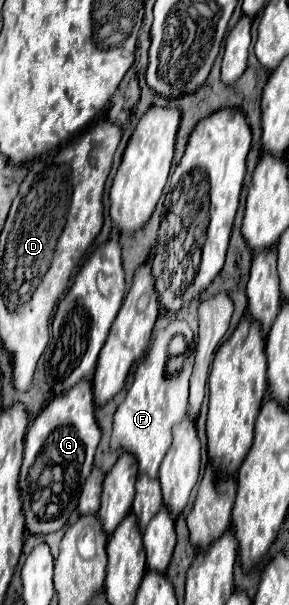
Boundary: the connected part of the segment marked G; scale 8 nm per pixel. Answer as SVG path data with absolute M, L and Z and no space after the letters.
M83 380L69 392L55 396L27 432L25 458L19 476L25 526L29 534L57 532L77 508L81 486L91 474L95 450L101 440L101 430L95 420L91 382Z

